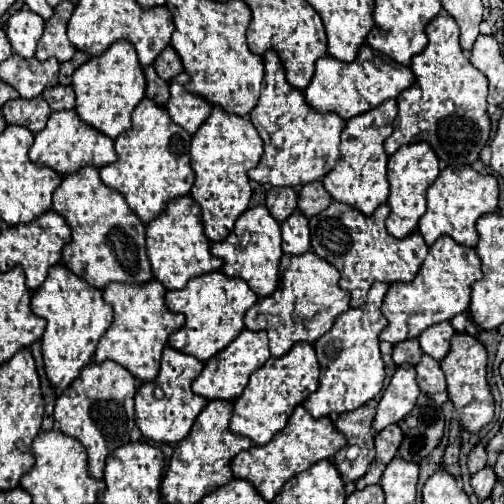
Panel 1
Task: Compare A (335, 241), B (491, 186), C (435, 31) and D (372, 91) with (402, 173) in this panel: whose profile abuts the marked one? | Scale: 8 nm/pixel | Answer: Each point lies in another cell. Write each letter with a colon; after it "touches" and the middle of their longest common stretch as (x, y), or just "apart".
A: touches (387, 230)
B: touches (426, 199)
C: touches (428, 144)
D: apart

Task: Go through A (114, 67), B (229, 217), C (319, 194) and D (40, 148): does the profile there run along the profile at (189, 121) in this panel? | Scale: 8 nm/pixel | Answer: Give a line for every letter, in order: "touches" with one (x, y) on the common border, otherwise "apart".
A: apart
B: touches (203, 122)
C: apart
D: apart

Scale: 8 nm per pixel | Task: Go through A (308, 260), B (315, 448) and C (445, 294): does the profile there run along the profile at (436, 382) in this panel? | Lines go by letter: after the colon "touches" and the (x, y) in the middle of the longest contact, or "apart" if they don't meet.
A: apart
B: apart
C: apart

